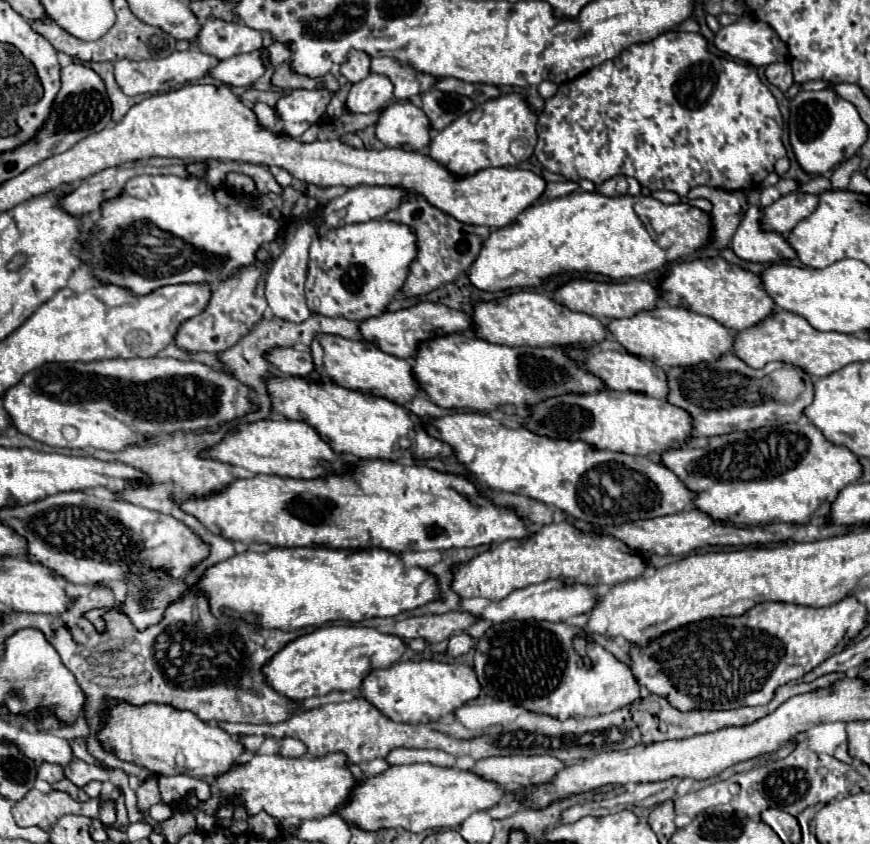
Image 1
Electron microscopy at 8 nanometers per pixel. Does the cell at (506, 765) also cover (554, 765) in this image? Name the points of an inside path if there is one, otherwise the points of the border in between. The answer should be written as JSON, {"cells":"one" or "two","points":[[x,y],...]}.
{"cells":"one","points":[[530,763]]}

